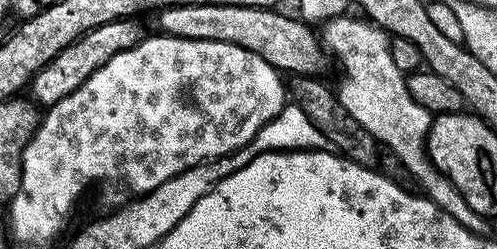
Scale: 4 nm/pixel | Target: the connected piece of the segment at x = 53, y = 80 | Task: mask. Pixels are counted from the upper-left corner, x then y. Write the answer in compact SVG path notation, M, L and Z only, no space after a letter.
M129 20L110 22L81 35L76 42L69 44L69 48L57 52L57 56L53 56L53 60L49 60L49 64L45 64L41 72L37 72L29 87L29 93L32 94L30 97L36 103L39 101L38 105L43 108L57 105L65 96L81 88L83 81L93 76L93 72L97 72L97 68L104 66L114 54L125 52L141 41L141 33L139 34L138 28L133 25L135 24Z

